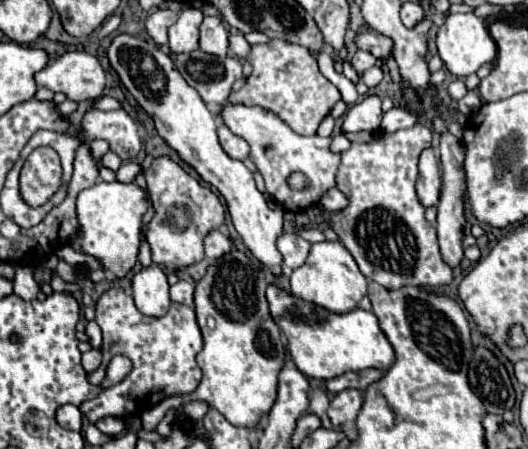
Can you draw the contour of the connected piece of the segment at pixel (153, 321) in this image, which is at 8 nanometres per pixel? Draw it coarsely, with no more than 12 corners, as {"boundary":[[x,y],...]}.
{"boundary":[[130,294],[98,298],[100,384],[126,354],[126,386],[80,404],[92,424],[124,420],[190,394],[202,372],[192,308],[136,310]]}

